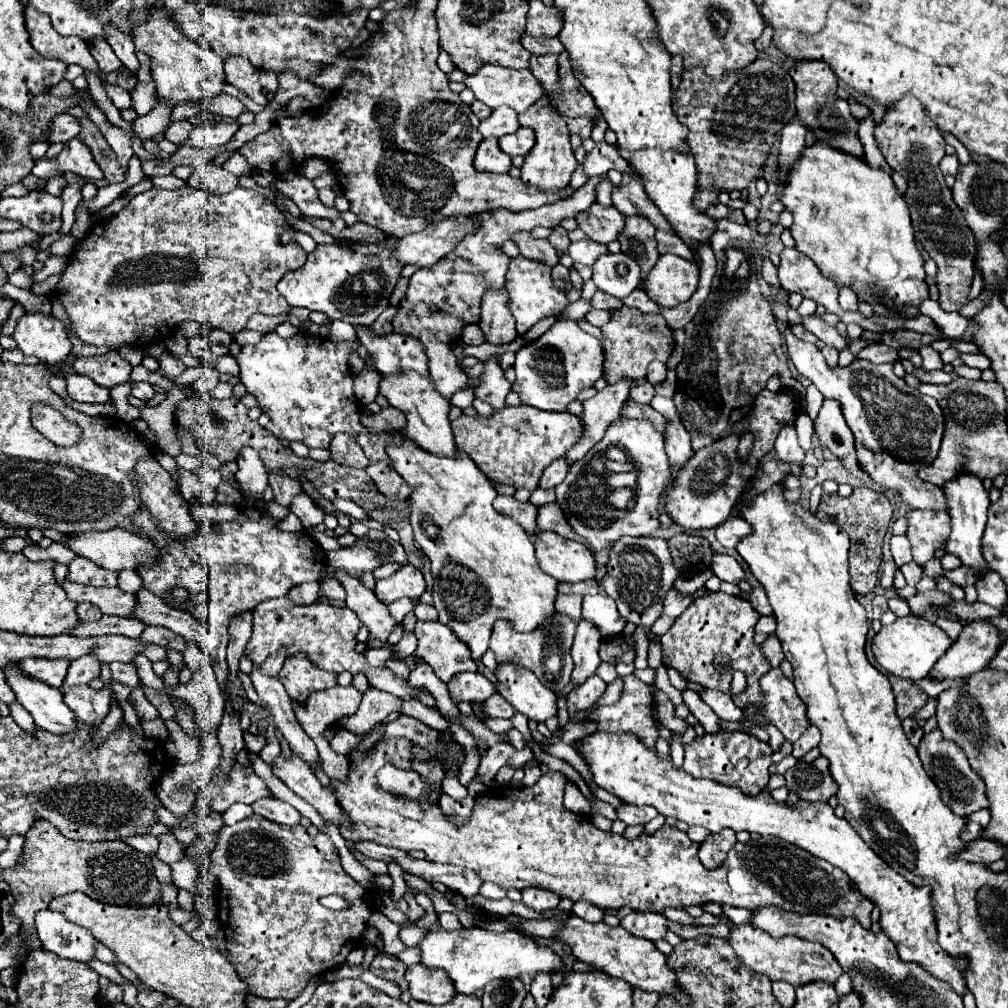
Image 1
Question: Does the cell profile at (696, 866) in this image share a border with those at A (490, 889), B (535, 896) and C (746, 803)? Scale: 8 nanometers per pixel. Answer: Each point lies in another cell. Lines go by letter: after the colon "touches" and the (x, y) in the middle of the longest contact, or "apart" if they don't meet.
A: touches (496, 884)
B: touches (544, 888)
C: touches (809, 853)

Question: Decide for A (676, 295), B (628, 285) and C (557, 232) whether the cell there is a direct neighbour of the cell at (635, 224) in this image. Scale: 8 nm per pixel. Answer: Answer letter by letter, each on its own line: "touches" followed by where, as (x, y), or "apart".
A: touches (652, 267)
B: touches (635, 261)
C: apart

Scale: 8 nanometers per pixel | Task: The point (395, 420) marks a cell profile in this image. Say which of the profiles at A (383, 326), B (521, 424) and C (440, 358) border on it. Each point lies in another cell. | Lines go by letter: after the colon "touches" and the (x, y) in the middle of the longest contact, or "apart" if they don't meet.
A: apart
B: apart
C: apart

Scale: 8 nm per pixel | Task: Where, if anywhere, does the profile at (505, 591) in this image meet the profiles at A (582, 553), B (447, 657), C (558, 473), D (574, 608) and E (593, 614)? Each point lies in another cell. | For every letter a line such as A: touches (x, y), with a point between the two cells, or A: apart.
A: touches (539, 564)
B: touches (457, 638)
C: apart
D: touches (554, 602)
E: apart

